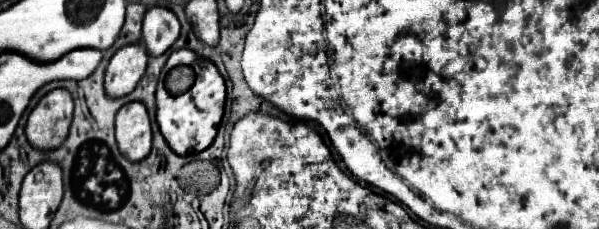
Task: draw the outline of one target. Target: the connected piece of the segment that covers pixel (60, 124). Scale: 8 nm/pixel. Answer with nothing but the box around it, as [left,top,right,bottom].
[25,90,73,150]

